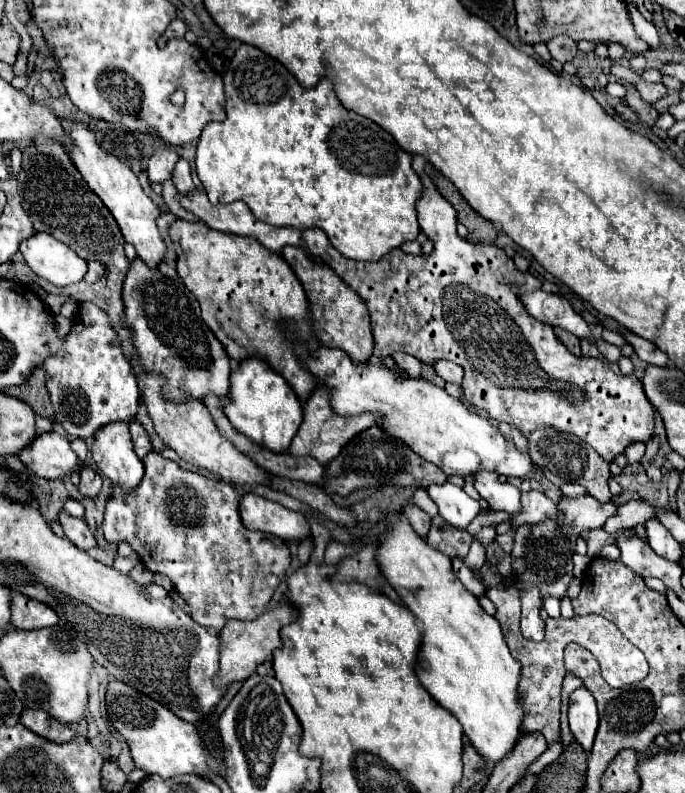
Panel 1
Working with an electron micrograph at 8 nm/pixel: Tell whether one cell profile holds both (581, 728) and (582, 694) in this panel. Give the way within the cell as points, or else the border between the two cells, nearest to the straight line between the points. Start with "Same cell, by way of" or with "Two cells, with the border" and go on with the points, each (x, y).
Same cell, by way of (580, 711)

